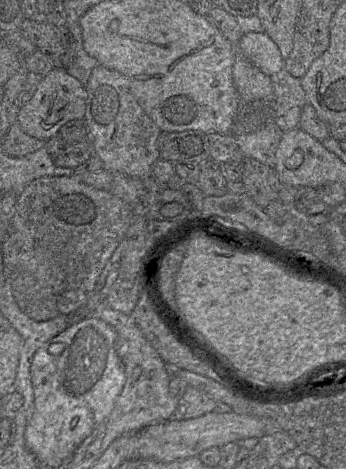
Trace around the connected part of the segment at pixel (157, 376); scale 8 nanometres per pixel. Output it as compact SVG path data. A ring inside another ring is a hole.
M105 298L92 316L103 320L115 331L115 350L125 371L122 391L115 401L113 410L106 418L106 432L102 441L102 452L104 452L120 436L132 434L153 423L170 420L180 398L174 398L169 393L171 369L144 337L130 314L112 309Z

